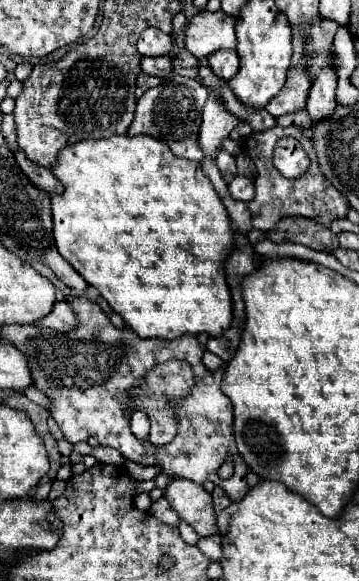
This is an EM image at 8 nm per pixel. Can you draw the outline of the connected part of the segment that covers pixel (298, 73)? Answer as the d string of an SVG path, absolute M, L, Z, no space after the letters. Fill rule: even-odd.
M305 46L301 54L303 54L301 62L289 68L283 90L275 98L271 98L271 102L267 102L267 106L265 106L265 110L275 118L289 114L289 112L305 110L305 106L307 106L309 88L313 84L313 74L309 68L309 58L311 58L313 50L309 46Z

